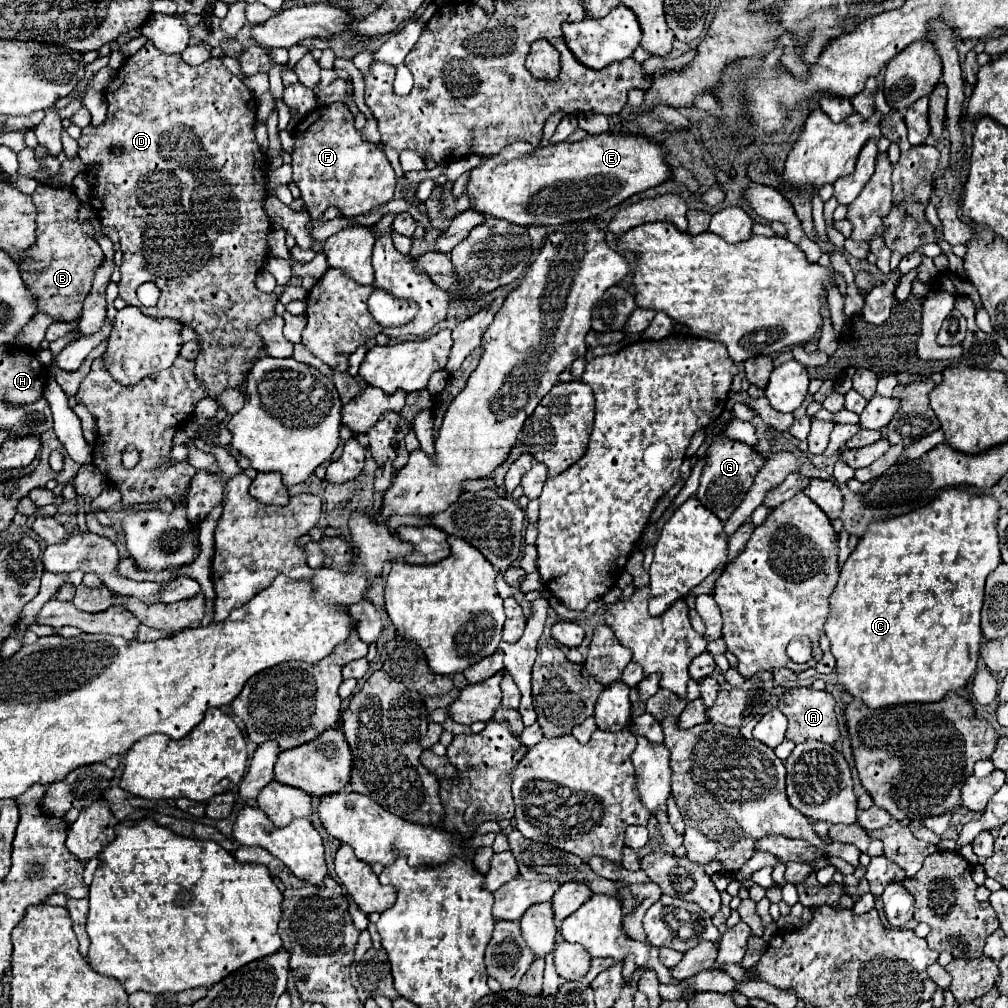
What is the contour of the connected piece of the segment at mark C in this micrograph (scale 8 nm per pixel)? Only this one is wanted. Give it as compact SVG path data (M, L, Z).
M962 488L944 490L932 504L918 508L920 512L910 512L886 522L874 522L860 538L854 552L848 556L846 564L840 570L840 580L830 596L830 614L824 624L824 632L830 640L830 652L836 658L836 676L838 684L852 696L860 698L868 708L882 708L890 704L906 704L906 702L940 702L948 692L962 692L976 674L978 662L978 642L982 642L980 630L980 610L984 598L984 582L986 576L1000 564L1000 550L998 550L998 534L996 534L996 520L998 520L998 502L992 496L974 496Z

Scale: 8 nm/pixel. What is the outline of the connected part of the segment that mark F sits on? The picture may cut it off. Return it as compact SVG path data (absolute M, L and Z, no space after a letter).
M334 102L318 110L322 110L320 118L308 124L306 130L296 132L296 144L292 150L292 180L300 188L300 198L304 200L304 206L310 212L310 216L316 220L324 214L328 206L338 206L344 216L360 216L368 214L376 206L390 202L394 198L396 174L384 152L380 152L376 144L362 140L362 134L354 128L354 116L348 110L348 106L344 102Z

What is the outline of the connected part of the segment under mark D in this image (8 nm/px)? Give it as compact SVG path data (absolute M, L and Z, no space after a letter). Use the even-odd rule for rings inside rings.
M146 42L146 44L144 44L144 46L142 46L142 48L140 48L140 50L138 50L138 52L136 52L136 54L134 54L134 56L130 56L130 58L126 58L126 62L124 62L124 64L122 64L122 66L120 66L120 68L118 68L118 72L116 72L116 76L114 76L114 80L112 80L112 82L110 82L110 86L108 86L108 90L106 90L106 94L104 94L104 96L106 96L106 104L108 104L108 114L106 114L106 120L104 120L104 124L102 124L102 126L100 126L100 128L94 128L94 126L88 126L88 128L84 128L84 130L82 130L82 136L80 136L80 140L78 140L78 146L80 146L80 150L78 150L78 156L80 156L80 158L82 158L82 162L86 162L86 164L94 164L94 168L92 168L92 170L90 170L90 172L88 172L88 182L90 182L90 188L92 188L92 194L90 194L90 204L92 204L92 208L94 208L94 212L96 212L96 216L98 216L98 220L100 220L100 224L104 224L104 226L112 226L112 228L116 228L116 232L118 232L118 236L120 236L120 248L122 248L122 254L124 254L124 258L122 258L122 266L120 266L120 272L122 272L122 278L120 278L120 282L118 282L118 288L120 288L120 292L118 292L118 296L120 296L120 298L122 298L122 300L124 300L124 302L126 302L126 304L130 304L130 306L138 306L138 308L140 308L140 310L142 310L142 312L144 312L144 314L148 314L148 316L152 316L152 318L170 318L170 320L180 320L180 322L182 322L182 324L186 324L186 326L188 326L188 328L192 328L192 330L194 330L194 332L196 332L196 334L198 334L198 342L200 342L200 354L198 354L198 358L196 358L196 368L194 368L194 374L196 374L196 380L198 380L198 382L200 382L200 386L202 386L202 388L204 388L204 392L206 392L206 396L208 396L208 398L212 398L212 400L216 400L216 398L218 398L218 396L220 396L220 394L222 394L222 392L224 392L224 390L228 390L228 388L236 388L236 386L238 386L238 384L240 384L240 382L242 382L242 380L244 380L244 376L240 376L240 374L242 374L242 372L244 372L244 370L246 370L246 368L248 368L248 362L250 362L250 358L252 358L252 356L254 356L254 354L256 354L256 352L258 352L258 348L262 348L262 340L260 340L260 334L258 334L258 326L260 326L260 324L262 324L262 322L266 322L266 320L270 320L270 318L272 318L272 316L274 316L274 314L276 314L276 312L274 312L274 306L276 306L276 302L278 302L278 296L276 296L276 294L264 294L264 292L260 292L260 290L258 290L258 288L256 288L256 284L254 284L254 278L256 278L256 272L258 272L258 270L260 270L260 268L262 268L262 266L264 266L264 264L262 264L262 262L264 262L264 258L266 258L266 240L264 240L264 238L268 238L268 232L270 232L270 218L268 218L268 216L266 216L266 212L264 212L264 202L266 202L266 196L268 196L268 192L266 192L266 190L264 190L264 184L266 184L266 174L264 174L264 172L266 172L266 154L264 154L264 152L260 152L260 146L258 146L258 142L256 142L256 138L254 138L254 130L252 130L252 128L254 128L254 118L256 118L256 106L254 106L254 96L252 96L252 92L250 92L250 90L248 90L248 88L246 88L246 84L244 84L244 82L242 82L242 80L240 80L240 78L236 78L236 76L234 76L234 74L230 74L230 72L228 72L228 70L226 70L226 66L224 66L224 64L222 64L222 62L220 62L220 60L218 60L218 58L210 58L210 60L206 60L206 62L204 62L204 64L200 64L200 66L190 66L190 64L186 64L186 62L184 62L184 60L182 60L182 56L180 56L180 54L172 54L172 56L168 56L168 54L164 54L164 52L160 52L160 50L158 50L158 48L156 48L156 46L154 46L154 44L152 44L152 42ZM114 144L118 144L118 146L120 146L120 152L112 152L112 150L110 150L110 146L114 146ZM206 158L210 158L210 164L208 164L208 166L212 166L212 168L204 168L204 170L202 170L202 168L200 168L200 166L206 166L206 164L204 164L204 162L206 162ZM176 170L190 170L190 178L186 178L186 182L180 182L180 178L178 178L178 174L176 174ZM214 172L220 172L220 174L222 174L222 178L216 178L216 180L214 180L214 178L210 178L210 174L214 174ZM146 280L150 280L150 282L154 282L154 284L156 284L156 286L158 286L158 288L160 288L160 292L162 292L162 294L160 294L160 300L158 300L158 304L156 304L156 306L154 306L154 308L144 308L144 306L142 306L142 304L140 304L140 300L138 300L138 298L136 298L136 288L138 288L138 286L140 286L140 284L144 284L144 282L146 282Z

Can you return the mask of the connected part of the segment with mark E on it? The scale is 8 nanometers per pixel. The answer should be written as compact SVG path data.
M604 132L588 134L578 142L558 142L534 148L530 142L516 140L504 146L496 156L484 156L480 166L468 172L466 196L482 216L494 216L520 226L558 226L572 220L594 220L608 208L618 206L632 194L662 184L668 178L664 152L656 142L644 136Z

